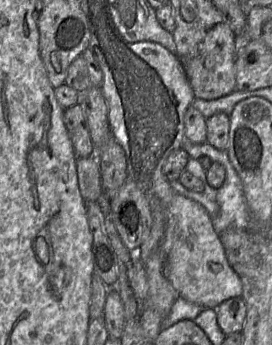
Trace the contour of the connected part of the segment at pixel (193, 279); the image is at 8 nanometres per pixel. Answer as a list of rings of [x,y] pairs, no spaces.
[[[176,191],[166,208],[166,226],[160,250],[165,256],[165,276],[179,297],[203,308],[216,308],[222,302],[242,296],[242,283],[230,266],[219,234],[206,209]]]

